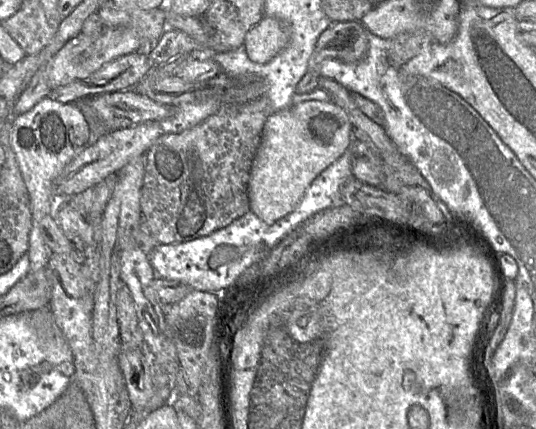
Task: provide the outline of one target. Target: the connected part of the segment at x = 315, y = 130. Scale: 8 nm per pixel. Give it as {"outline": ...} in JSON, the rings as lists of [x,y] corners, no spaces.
{"outline":[[[306,101],[271,113],[264,124],[250,171],[250,210],[268,224],[292,212],[315,178],[335,162],[352,141],[350,117],[333,101]]]}

